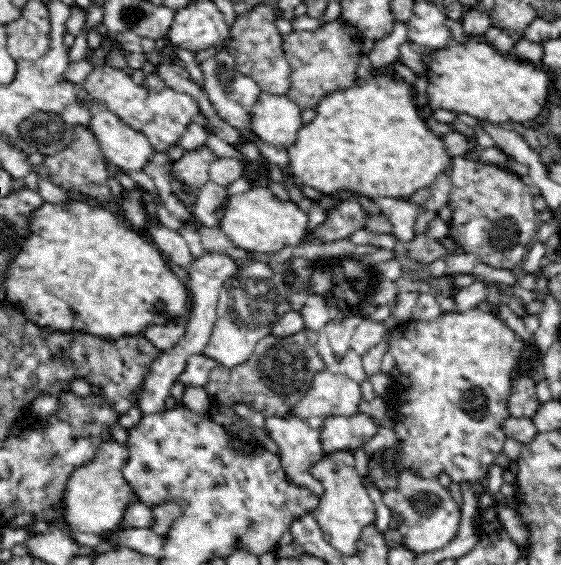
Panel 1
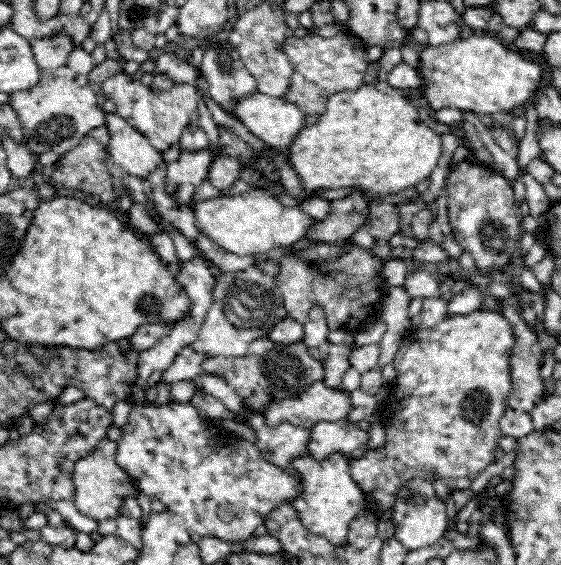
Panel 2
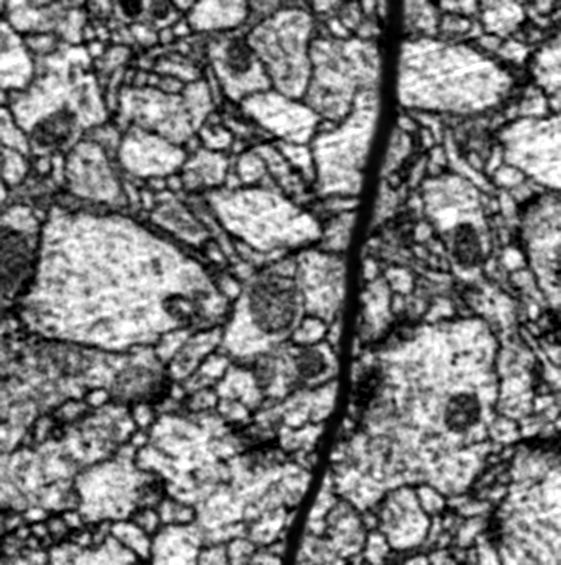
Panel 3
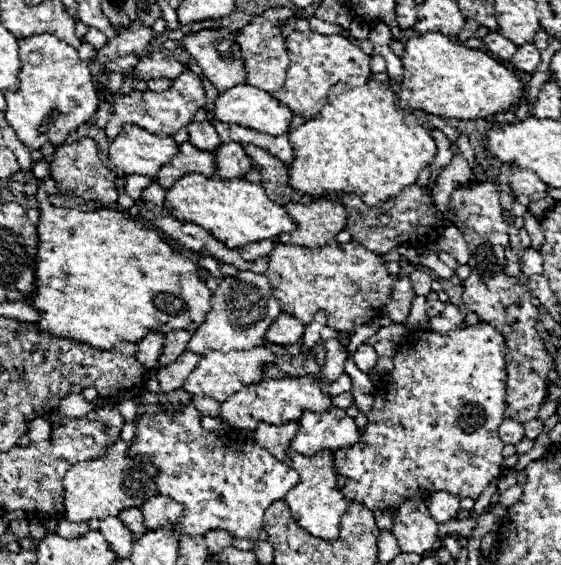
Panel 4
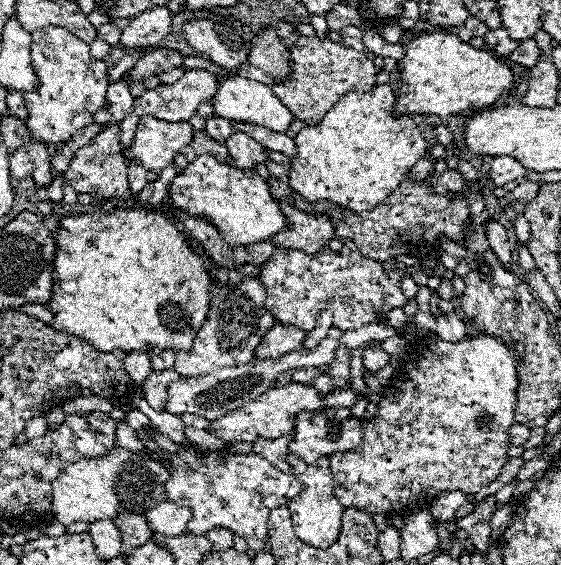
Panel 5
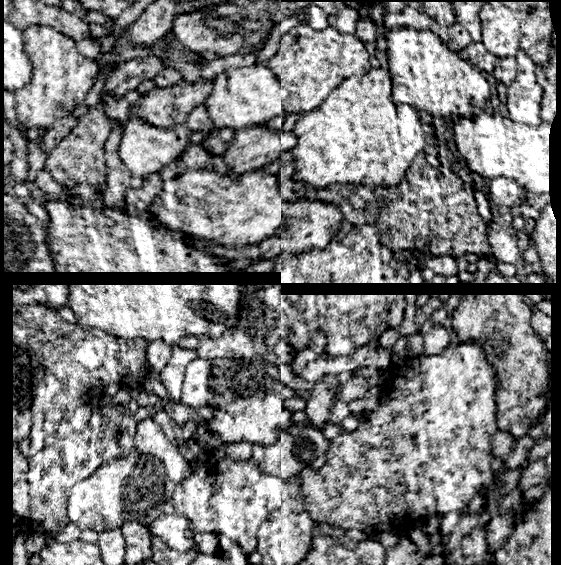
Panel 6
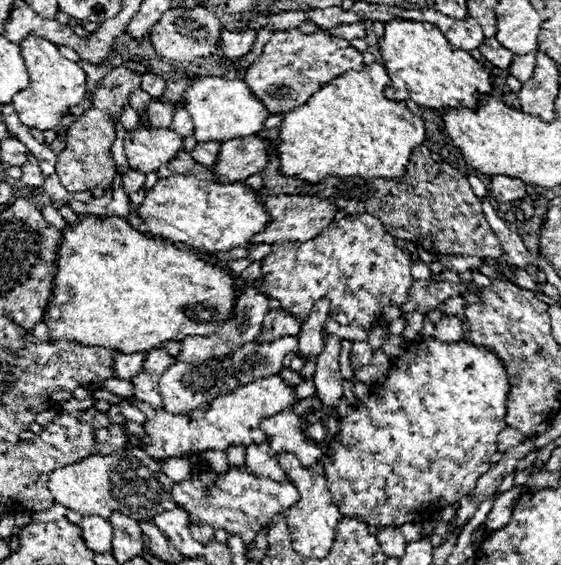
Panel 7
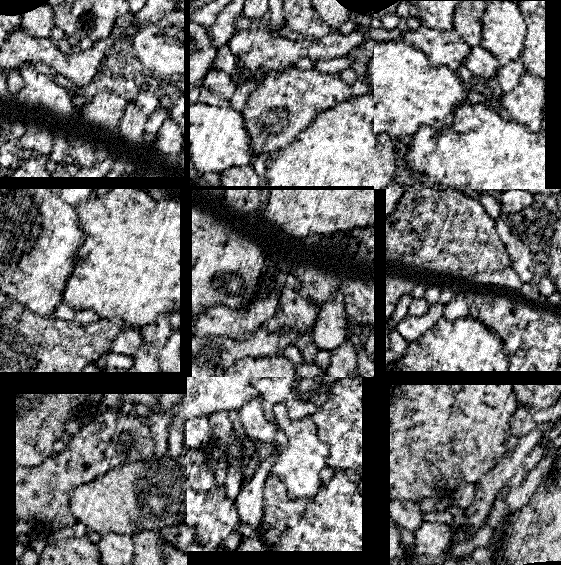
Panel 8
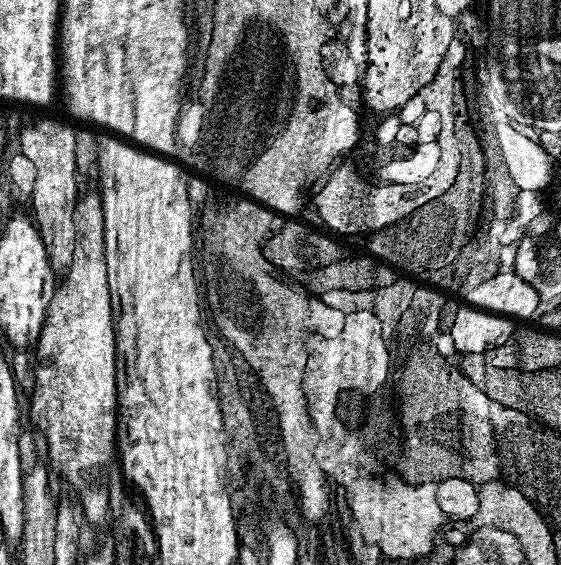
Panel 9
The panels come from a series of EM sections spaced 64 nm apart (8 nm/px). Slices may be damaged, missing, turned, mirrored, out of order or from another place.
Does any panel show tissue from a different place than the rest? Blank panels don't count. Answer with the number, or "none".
9

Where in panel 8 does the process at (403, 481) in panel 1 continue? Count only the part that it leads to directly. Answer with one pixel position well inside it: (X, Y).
(431, 540)

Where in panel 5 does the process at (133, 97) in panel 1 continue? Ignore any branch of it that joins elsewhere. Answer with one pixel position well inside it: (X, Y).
(176, 102)

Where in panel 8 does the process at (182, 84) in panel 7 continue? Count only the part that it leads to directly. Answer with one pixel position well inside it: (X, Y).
(154, 125)

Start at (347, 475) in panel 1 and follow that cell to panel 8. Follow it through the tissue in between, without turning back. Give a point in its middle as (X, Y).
(300, 465)

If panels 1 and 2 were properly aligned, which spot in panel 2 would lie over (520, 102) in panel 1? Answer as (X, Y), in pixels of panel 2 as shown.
(516, 92)

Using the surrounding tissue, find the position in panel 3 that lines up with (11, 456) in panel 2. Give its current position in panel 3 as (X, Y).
(19, 460)

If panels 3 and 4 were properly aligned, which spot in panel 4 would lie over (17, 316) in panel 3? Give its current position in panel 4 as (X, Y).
(10, 314)

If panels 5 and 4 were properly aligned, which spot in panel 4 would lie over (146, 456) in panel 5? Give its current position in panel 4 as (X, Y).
(150, 449)

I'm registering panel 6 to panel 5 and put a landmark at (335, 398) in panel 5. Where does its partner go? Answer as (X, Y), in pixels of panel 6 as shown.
(313, 422)

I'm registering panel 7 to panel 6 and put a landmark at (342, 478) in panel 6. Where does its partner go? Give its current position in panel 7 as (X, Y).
(364, 466)

